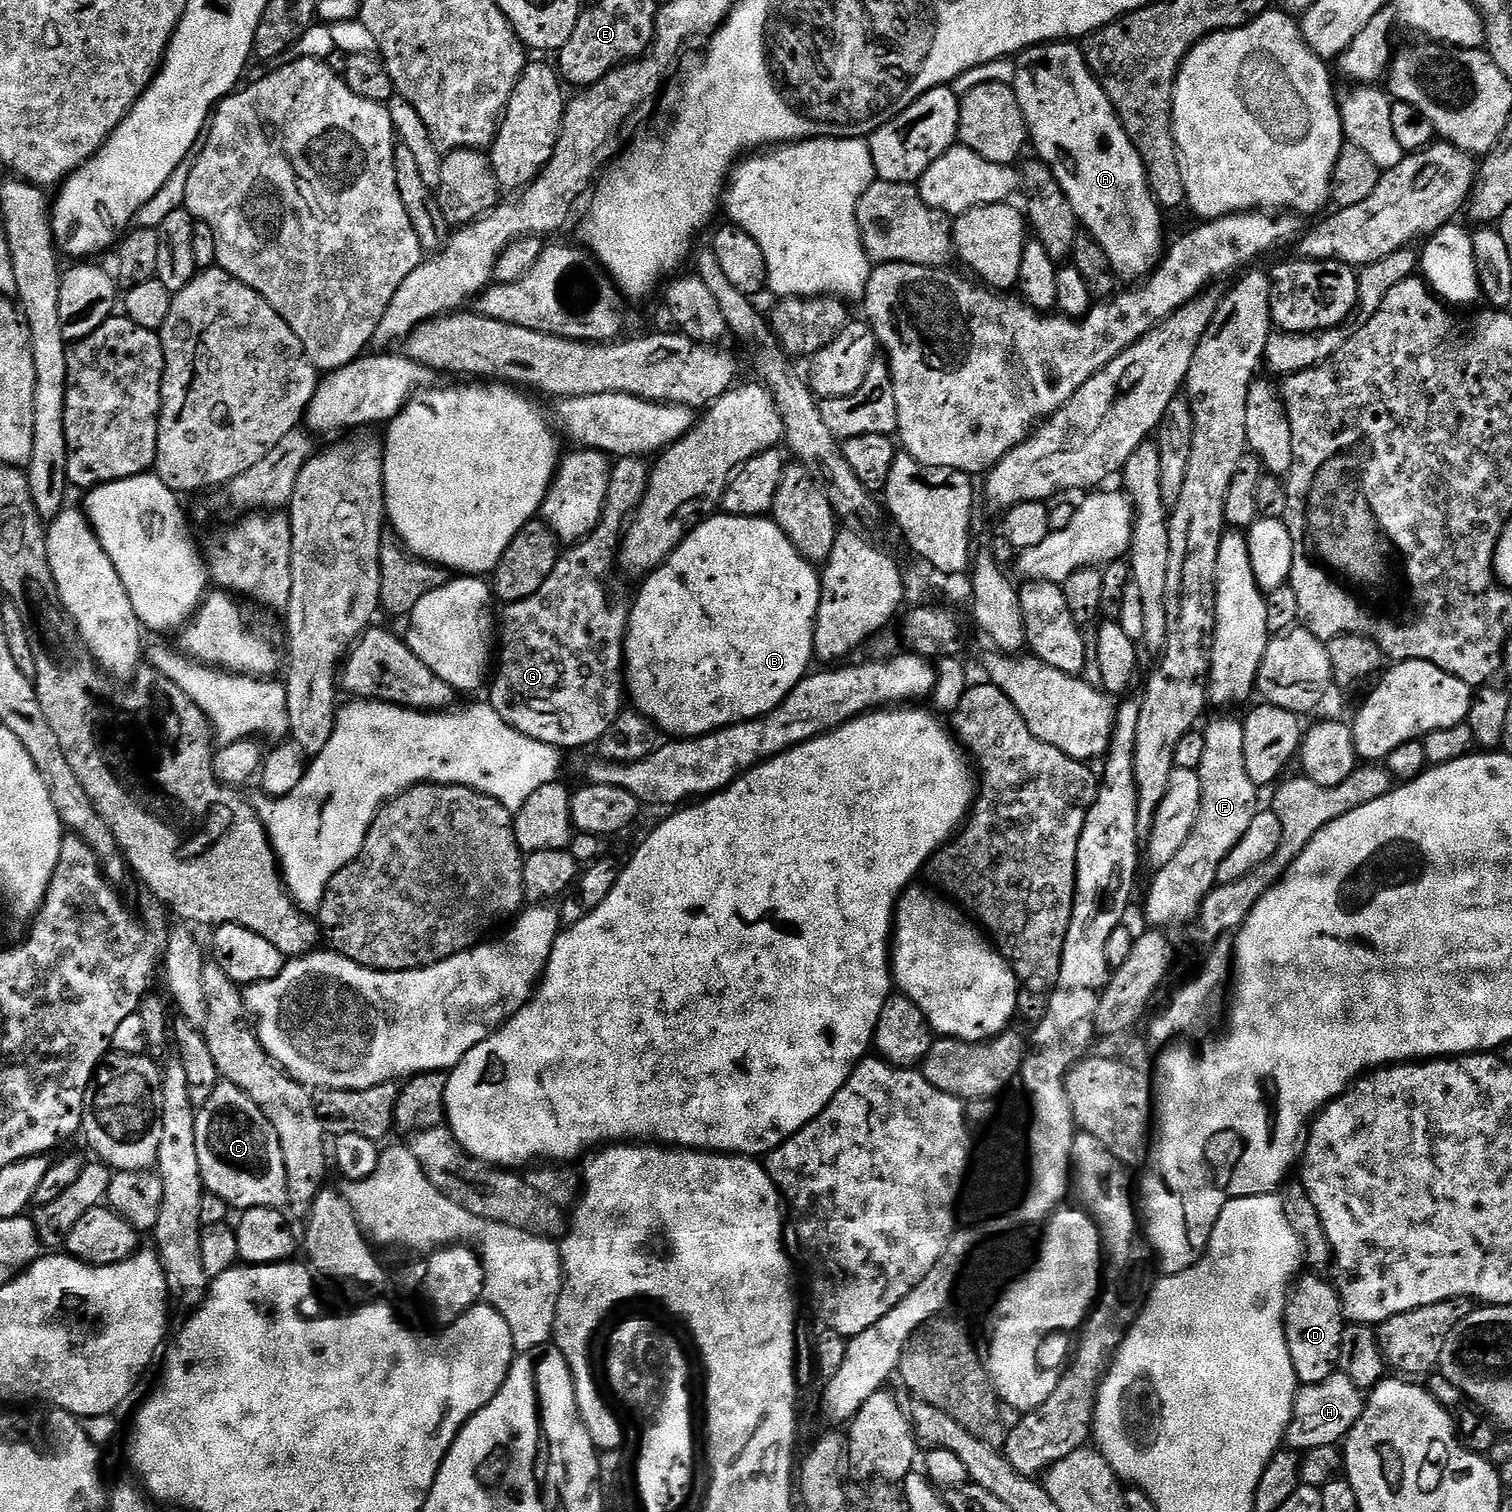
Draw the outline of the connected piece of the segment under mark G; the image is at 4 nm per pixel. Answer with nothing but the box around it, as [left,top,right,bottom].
[490,456,650,750]

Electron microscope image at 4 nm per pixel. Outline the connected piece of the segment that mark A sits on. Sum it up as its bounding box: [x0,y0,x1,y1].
[1014,42,1166,282]

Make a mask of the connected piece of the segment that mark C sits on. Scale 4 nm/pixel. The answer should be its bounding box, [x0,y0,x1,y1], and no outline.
[194,1082,287,1210]

